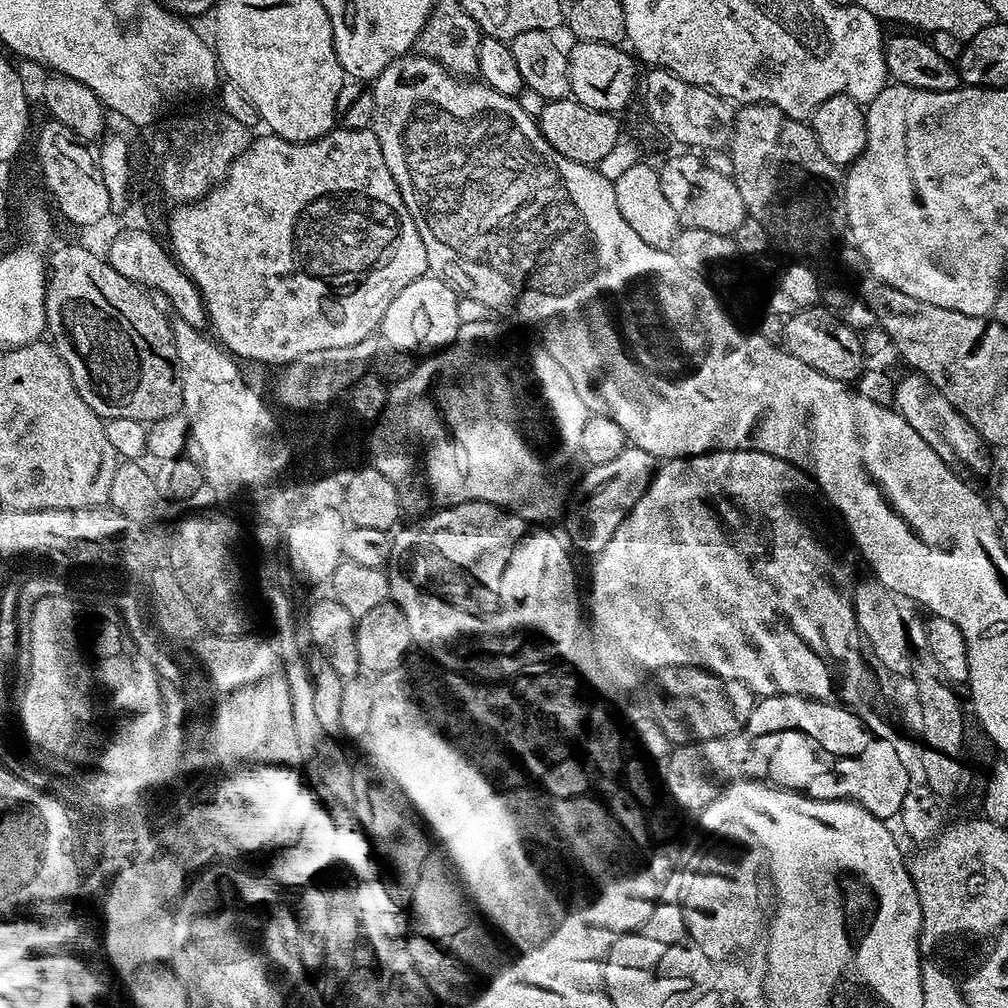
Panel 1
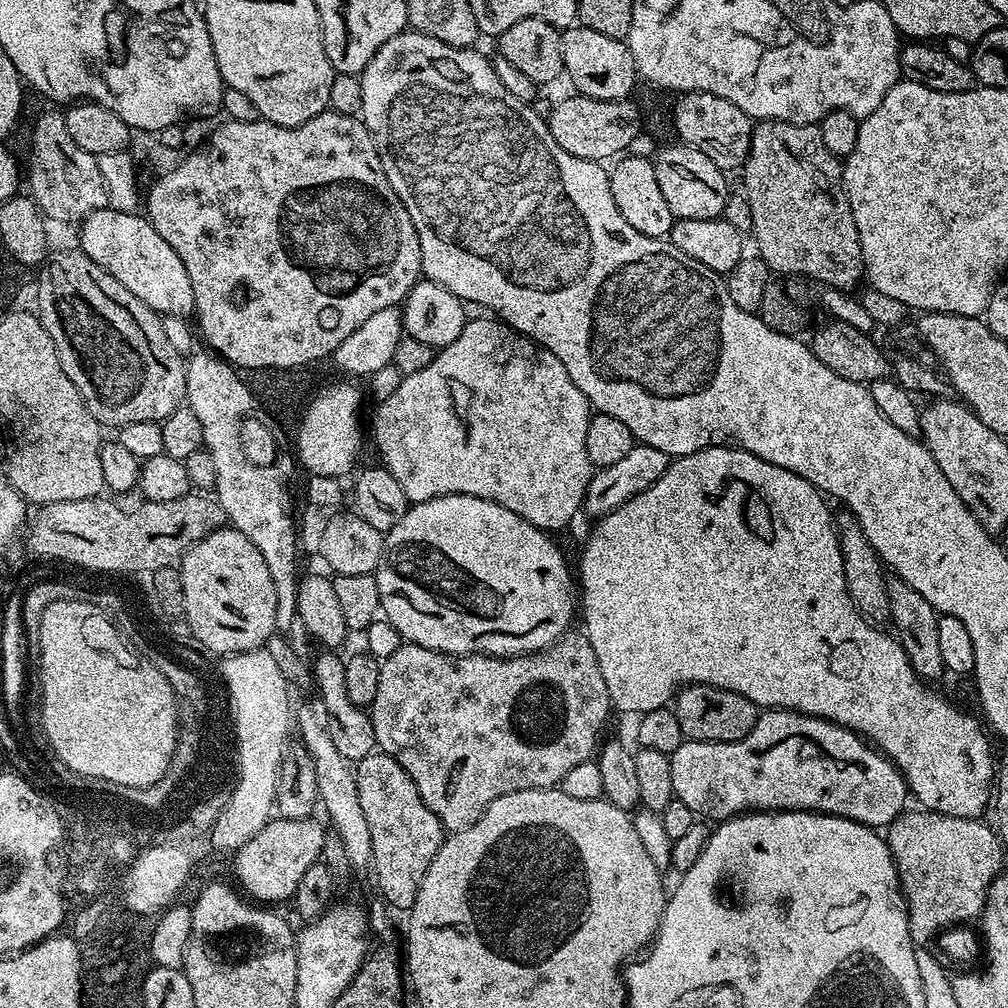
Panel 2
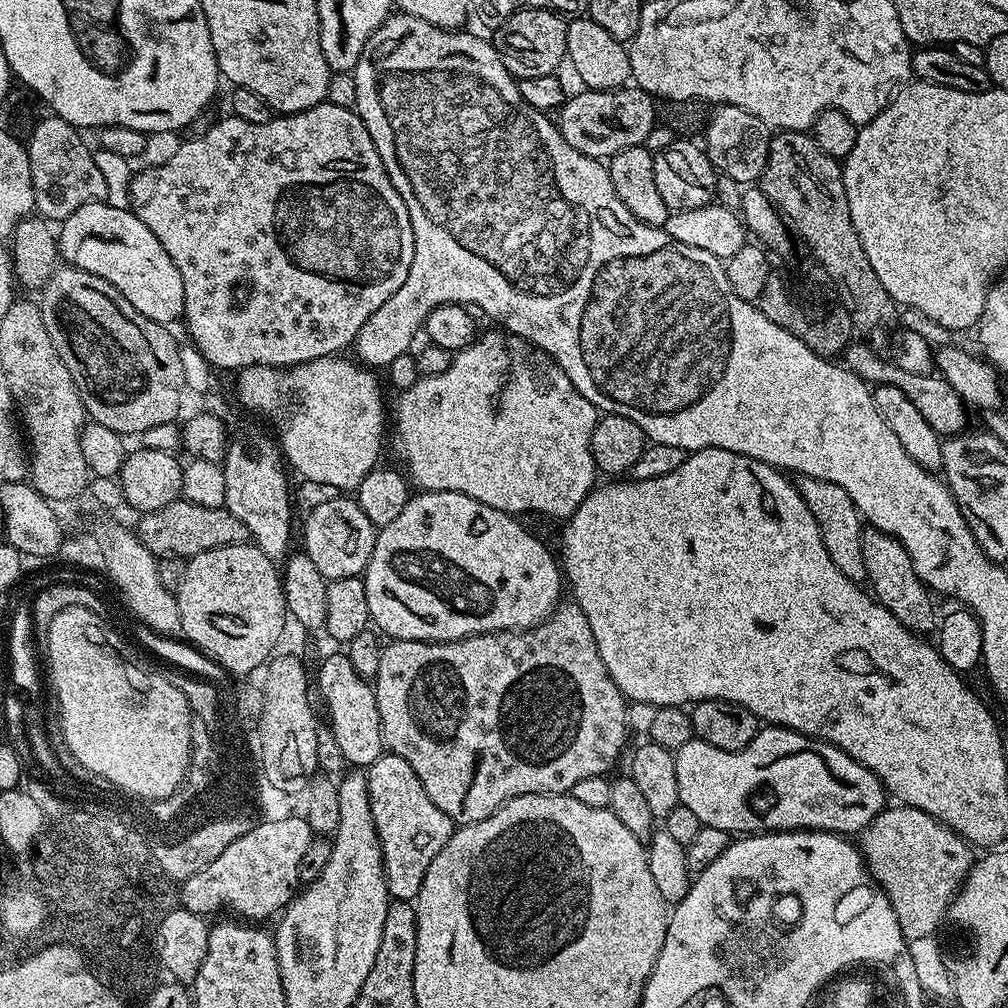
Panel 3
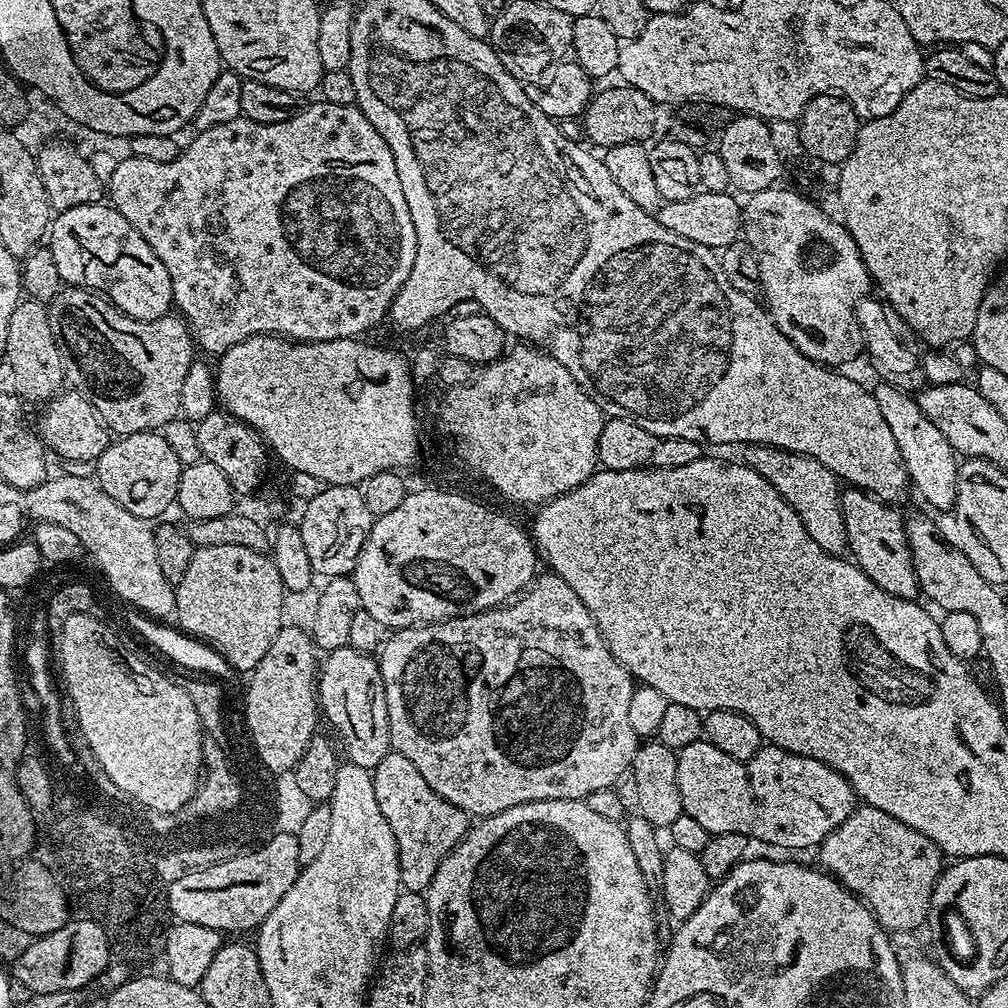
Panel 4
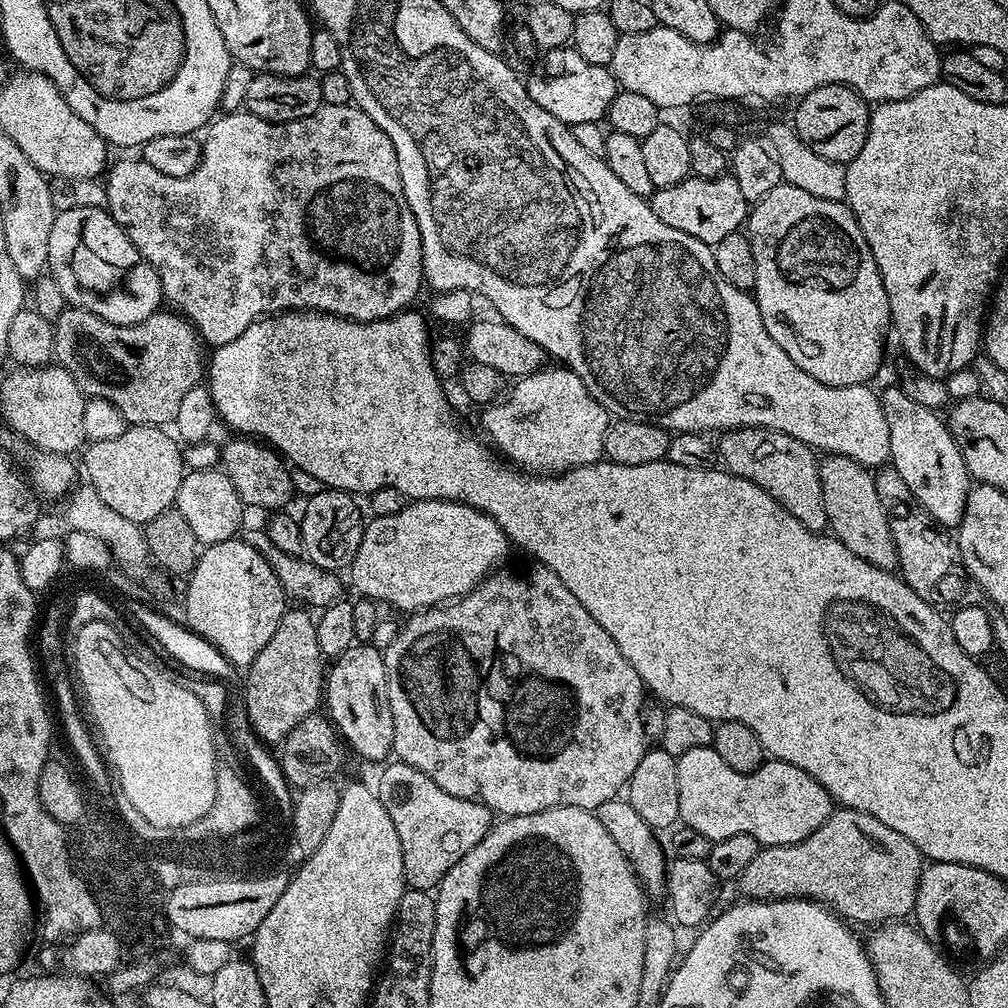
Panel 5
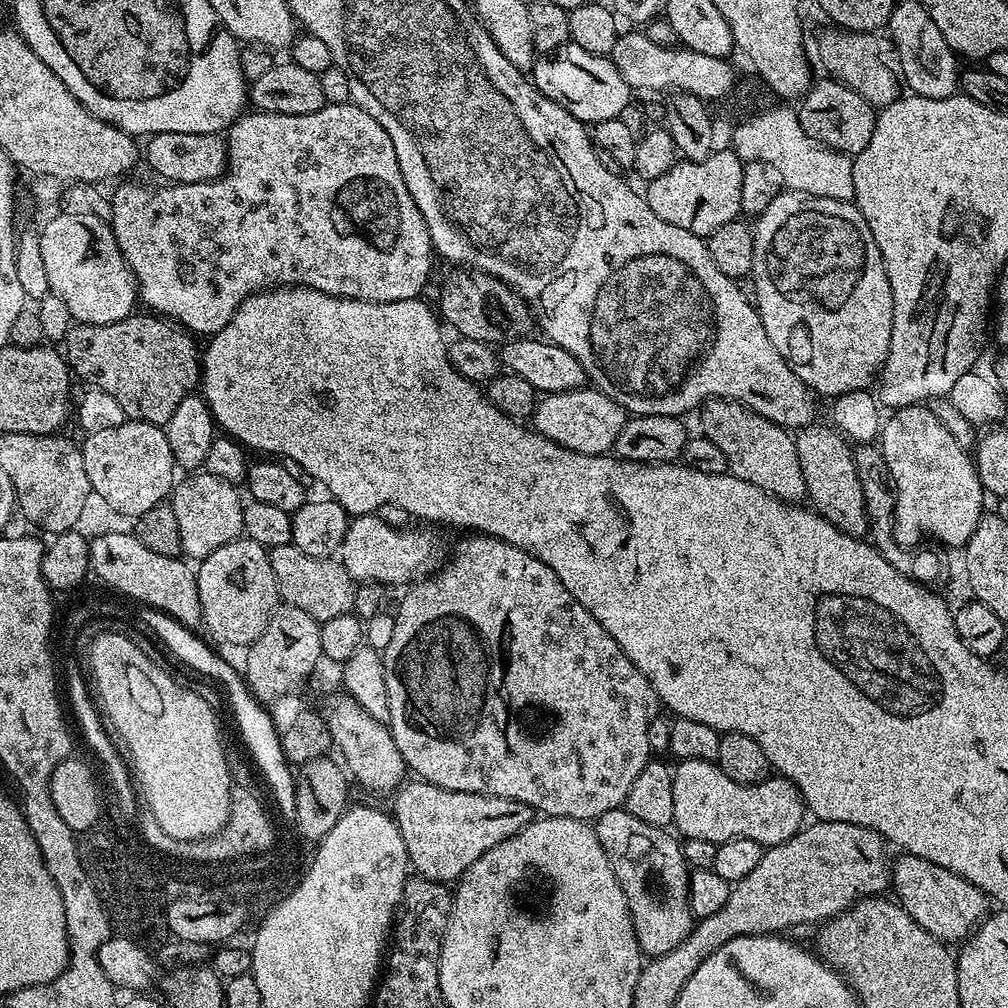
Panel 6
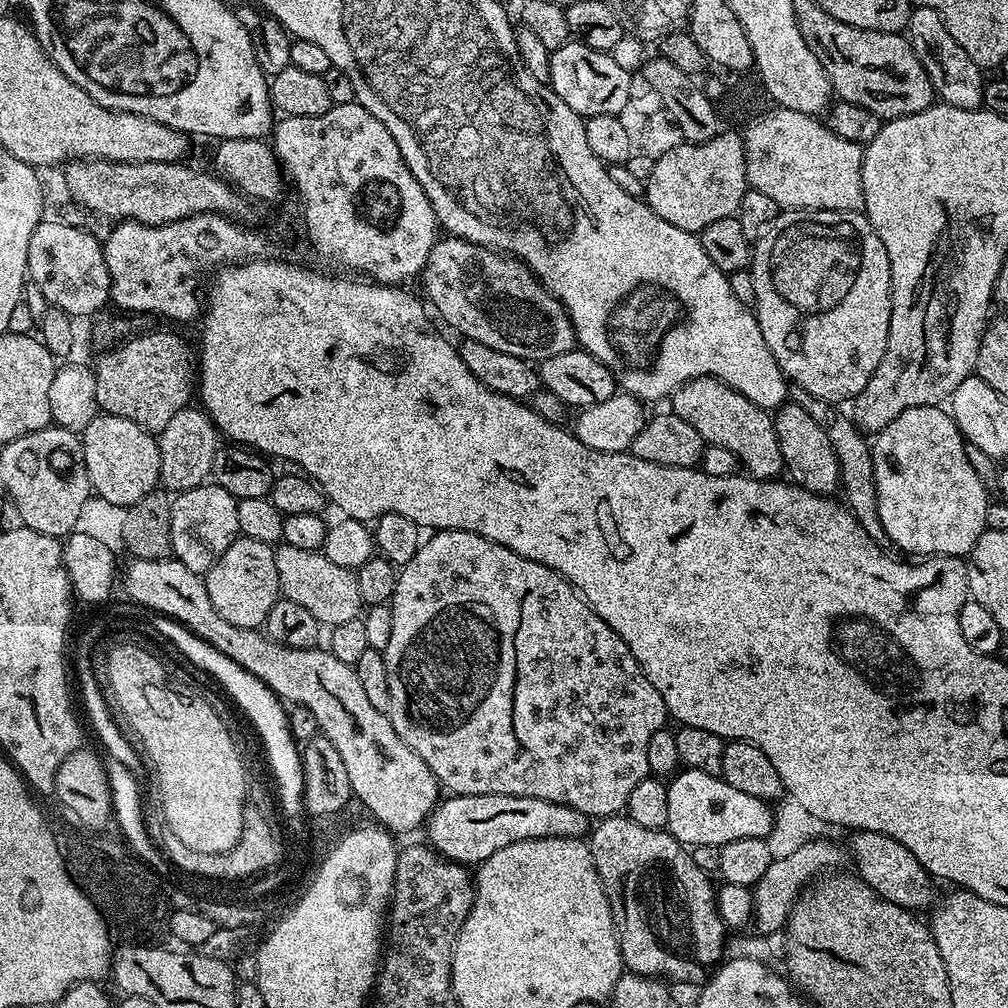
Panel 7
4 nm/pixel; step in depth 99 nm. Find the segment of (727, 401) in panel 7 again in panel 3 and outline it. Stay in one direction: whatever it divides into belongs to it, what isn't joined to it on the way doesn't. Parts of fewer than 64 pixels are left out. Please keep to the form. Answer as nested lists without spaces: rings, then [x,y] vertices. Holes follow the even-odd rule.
[[[809,476],[799,477],[798,487],[806,506],[810,506],[810,514],[814,514],[818,522],[822,542],[830,554],[830,562],[834,562],[834,566],[838,566],[838,570],[842,570],[846,578],[857,582],[867,581],[868,571],[864,557],[866,524],[860,511],[854,506],[850,494],[846,494],[846,490],[842,490],[842,486],[834,482],[826,482],[822,478],[810,478]]]

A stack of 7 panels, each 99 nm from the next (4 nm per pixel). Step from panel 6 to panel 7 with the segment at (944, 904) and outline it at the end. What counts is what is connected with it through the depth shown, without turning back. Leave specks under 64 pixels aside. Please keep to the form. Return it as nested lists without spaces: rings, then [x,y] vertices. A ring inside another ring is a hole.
[[[858,830],[851,836],[853,837],[848,848],[851,857],[853,854],[856,860],[855,871],[860,879],[866,881],[879,896],[886,898],[886,902],[894,902],[909,910],[920,910],[916,908],[924,907],[927,909],[933,903],[933,876],[925,870],[922,862],[918,862],[918,858],[914,858],[911,850],[902,846],[902,842],[894,842],[894,838],[886,834],[878,834],[877,831]]]

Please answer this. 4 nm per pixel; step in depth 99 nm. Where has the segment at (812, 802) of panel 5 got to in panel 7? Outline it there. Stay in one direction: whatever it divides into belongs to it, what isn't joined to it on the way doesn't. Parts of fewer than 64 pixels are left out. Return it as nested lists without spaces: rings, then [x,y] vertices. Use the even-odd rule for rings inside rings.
[[[702,770],[677,771],[668,784],[668,797],[666,830],[682,845],[721,845],[734,842],[734,838],[765,838],[771,832],[774,808],[769,801],[750,798],[750,794],[734,790],[719,776],[702,774]]]

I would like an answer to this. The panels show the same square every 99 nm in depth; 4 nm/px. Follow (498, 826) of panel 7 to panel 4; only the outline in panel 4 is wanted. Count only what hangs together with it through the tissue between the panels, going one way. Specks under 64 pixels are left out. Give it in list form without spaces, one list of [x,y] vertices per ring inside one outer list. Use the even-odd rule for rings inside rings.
[[[388,751],[386,758],[382,758],[382,762],[371,769],[371,774],[374,798],[378,798],[382,818],[386,818],[386,822],[390,822],[390,830],[394,830],[400,887],[406,892],[423,893],[440,863],[454,850],[461,838],[468,835],[470,817],[458,806],[446,802],[446,798],[434,794],[426,778],[418,774],[414,762],[410,762],[410,758],[402,758],[402,754]]]

